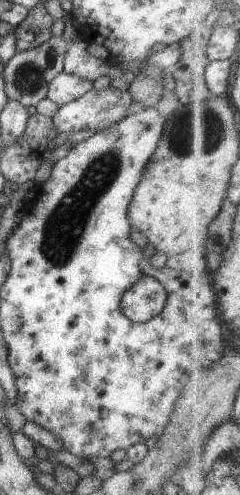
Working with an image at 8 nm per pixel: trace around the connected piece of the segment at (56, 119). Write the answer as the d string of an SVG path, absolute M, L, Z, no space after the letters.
M93 87L76 101L61 106L52 118L53 124L59 133L89 129L100 132L125 118L133 101L128 90Z

